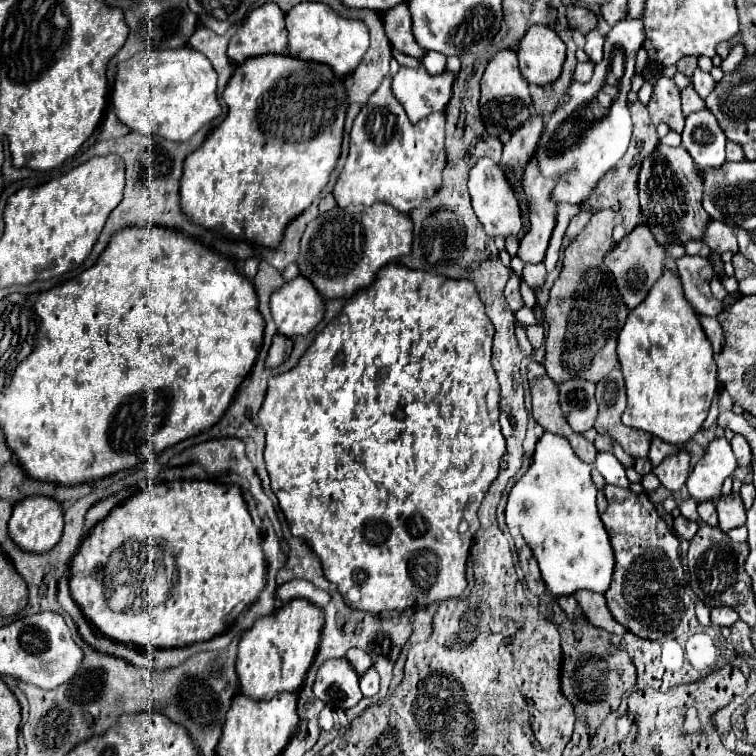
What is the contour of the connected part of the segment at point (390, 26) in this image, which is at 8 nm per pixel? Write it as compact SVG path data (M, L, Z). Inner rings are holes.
M398 4L392 10L386 10L382 14L382 22L384 22L386 36L394 50L398 50L406 56L414 56L414 58L422 58L426 54L426 50L414 42L412 16L410 16L410 10L406 4Z

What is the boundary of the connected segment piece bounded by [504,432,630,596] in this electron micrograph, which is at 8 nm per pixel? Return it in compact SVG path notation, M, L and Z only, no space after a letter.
M544 432L528 472L512 486L506 504L506 526L518 528L524 542L538 560L542 580L552 596L570 596L578 590L606 594L614 574L614 550L596 506L592 470L598 470L606 484L628 488L624 466L614 454L598 454L594 464L582 462L572 446L556 434Z

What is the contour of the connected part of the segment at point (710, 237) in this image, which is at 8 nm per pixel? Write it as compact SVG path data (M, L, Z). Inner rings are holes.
M712 220L708 230L706 230L706 238L704 242L708 244L708 248L716 254L724 254L724 252L736 252L738 244L736 244L736 236L734 230L730 226L726 226L724 222L716 222Z

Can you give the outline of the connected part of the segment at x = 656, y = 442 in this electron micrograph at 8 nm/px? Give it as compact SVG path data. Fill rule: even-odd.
M664 270L646 300L628 314L618 336L618 360L628 394L628 408L622 422L656 436L650 444L650 462L658 466L702 428L712 404L712 394L718 392L712 346L698 316L684 300L678 274Z

